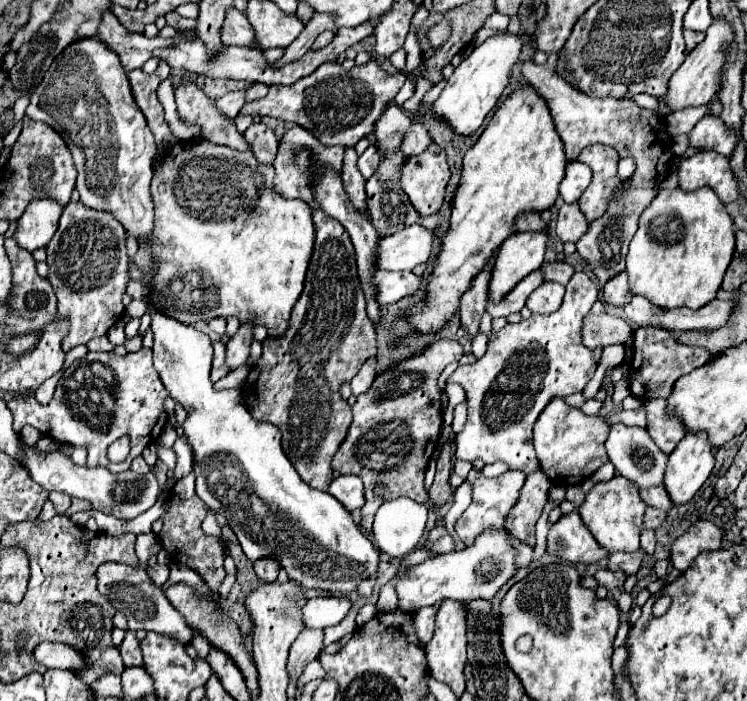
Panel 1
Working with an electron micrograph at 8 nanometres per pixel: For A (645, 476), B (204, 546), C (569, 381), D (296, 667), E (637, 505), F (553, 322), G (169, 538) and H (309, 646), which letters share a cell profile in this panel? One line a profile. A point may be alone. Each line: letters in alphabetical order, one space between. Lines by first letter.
A
B G
C F
D H
E

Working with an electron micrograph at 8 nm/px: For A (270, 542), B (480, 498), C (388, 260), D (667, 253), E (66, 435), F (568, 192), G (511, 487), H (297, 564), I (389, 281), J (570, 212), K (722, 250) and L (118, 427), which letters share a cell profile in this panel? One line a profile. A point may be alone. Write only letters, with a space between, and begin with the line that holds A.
A H
B G
C
D K
E L
F
I
J

